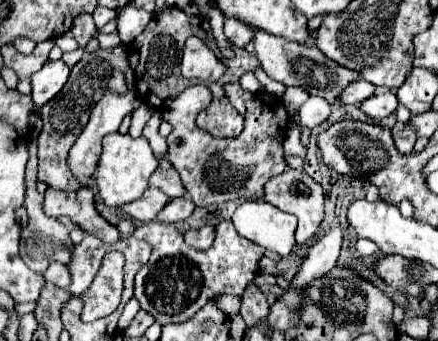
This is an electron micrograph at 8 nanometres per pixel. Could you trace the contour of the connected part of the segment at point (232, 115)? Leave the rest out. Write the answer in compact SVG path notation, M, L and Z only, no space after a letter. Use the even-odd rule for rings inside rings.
M213 84L211 88L213 100L205 110L199 112L197 126L211 132L213 136L237 136L243 130L243 116L229 104L221 92L221 84Z

